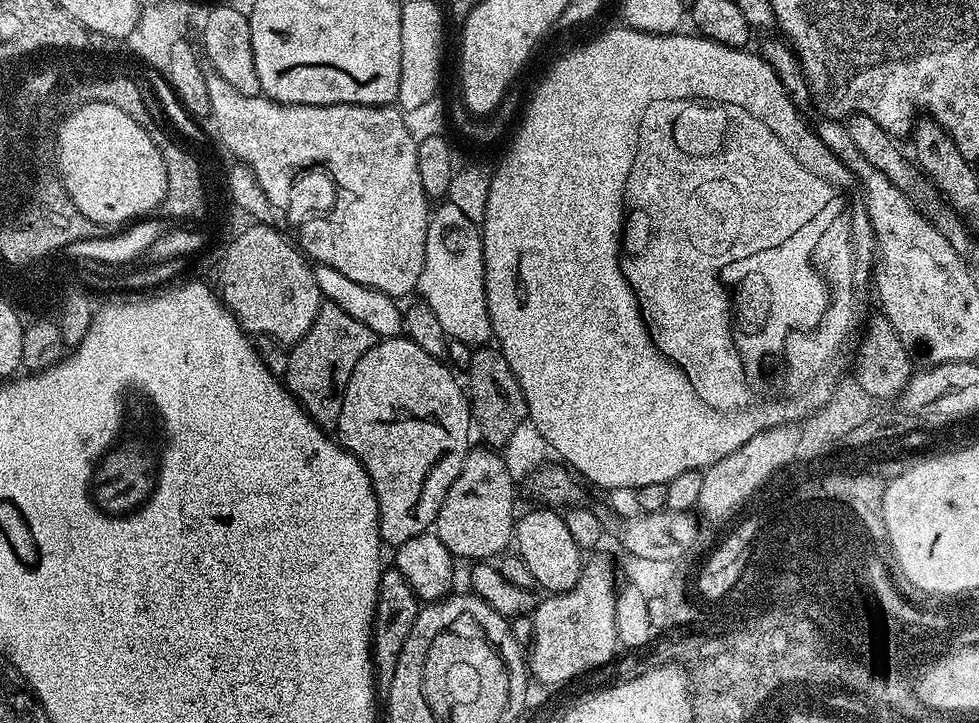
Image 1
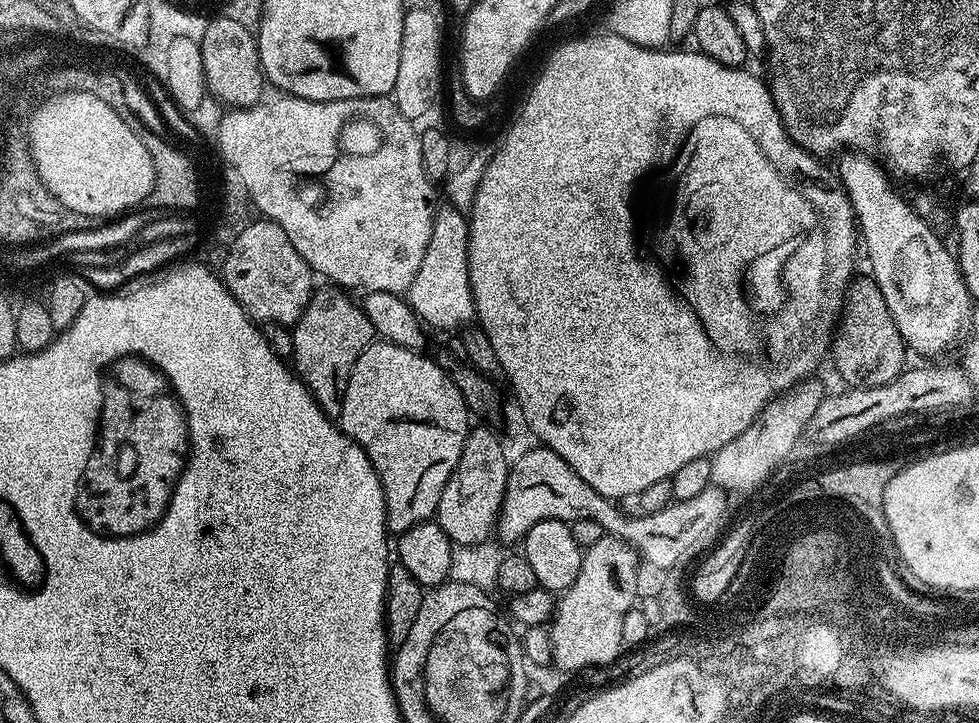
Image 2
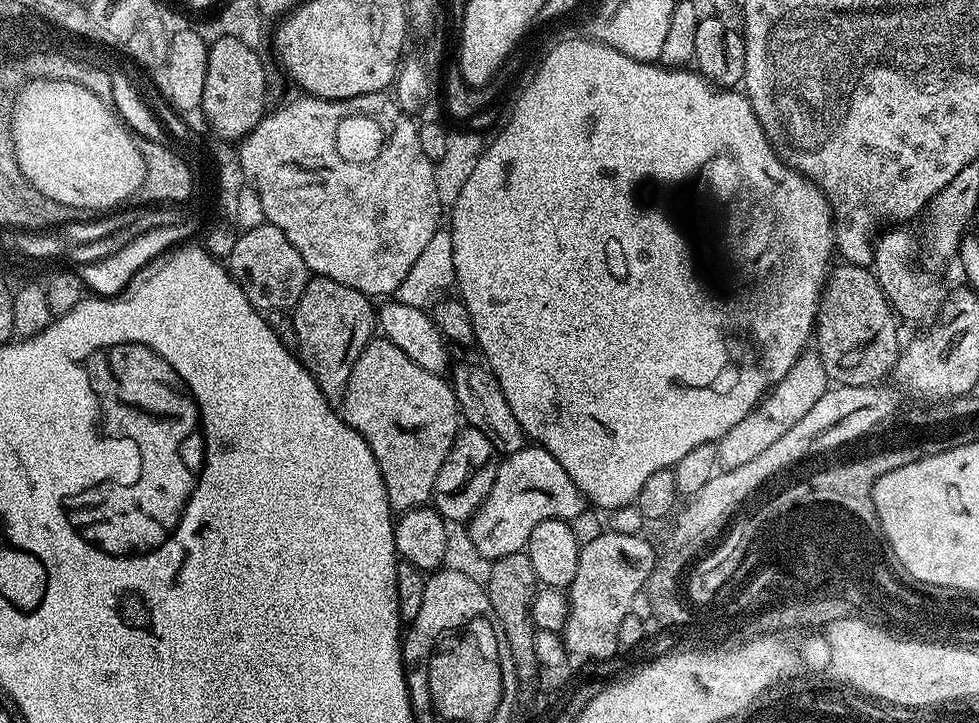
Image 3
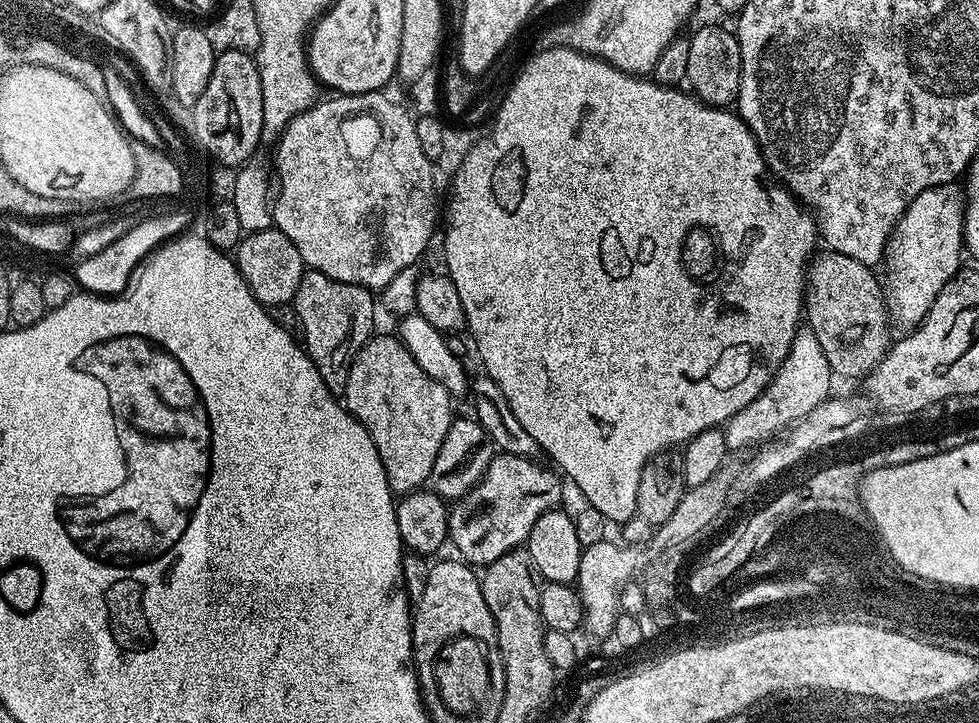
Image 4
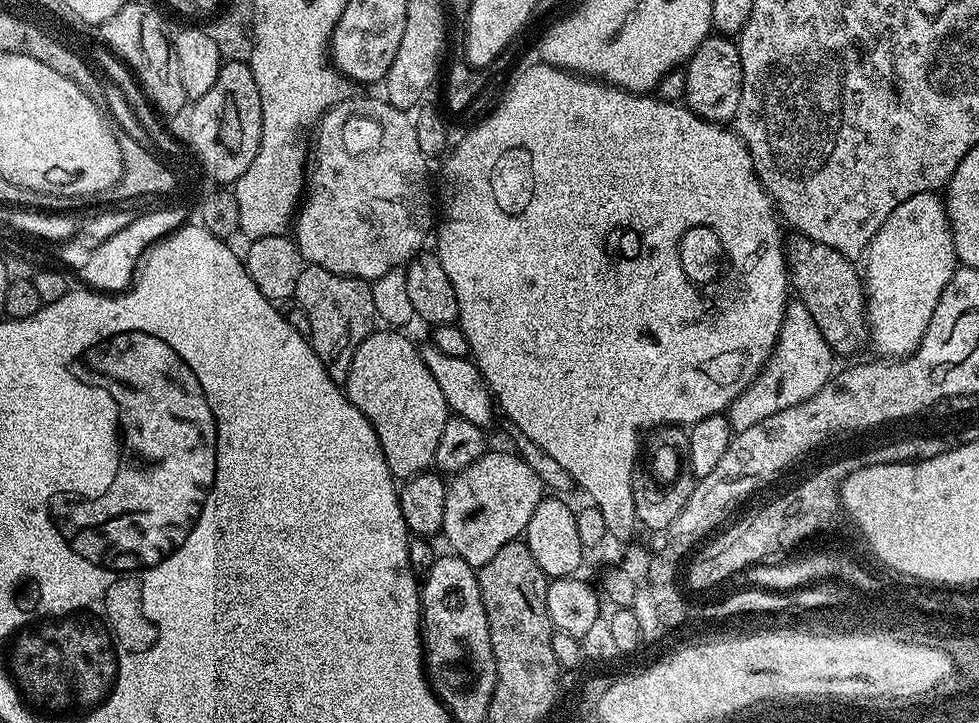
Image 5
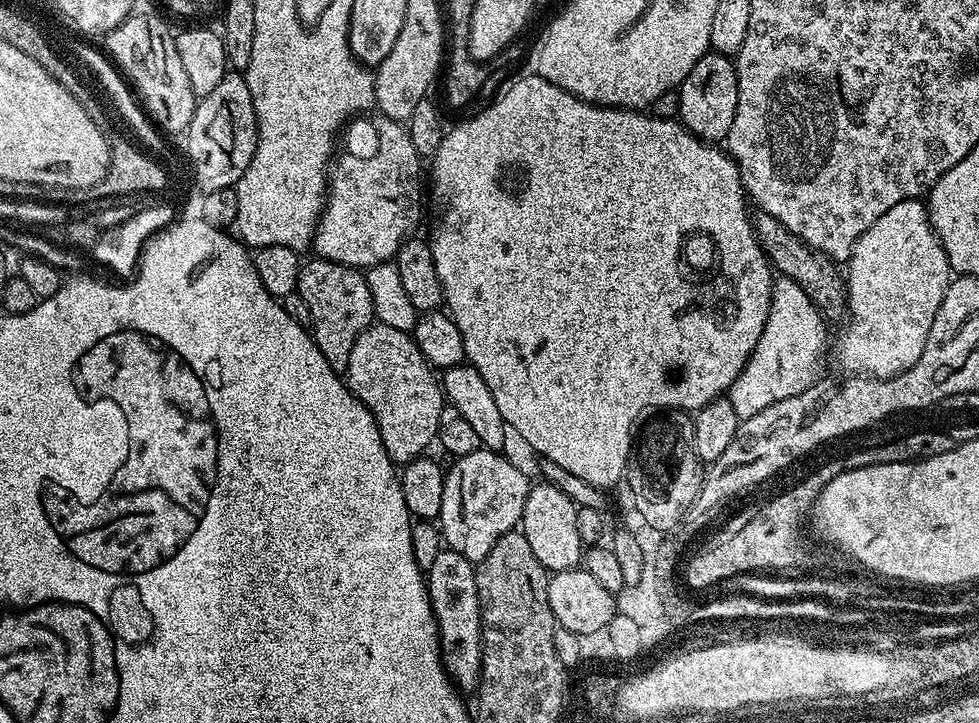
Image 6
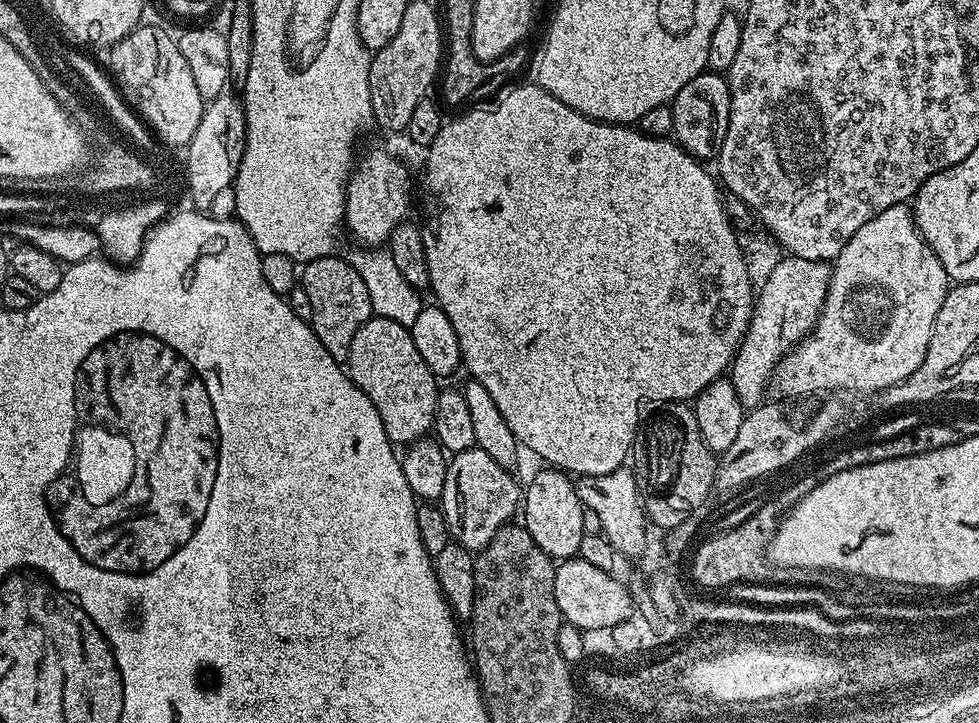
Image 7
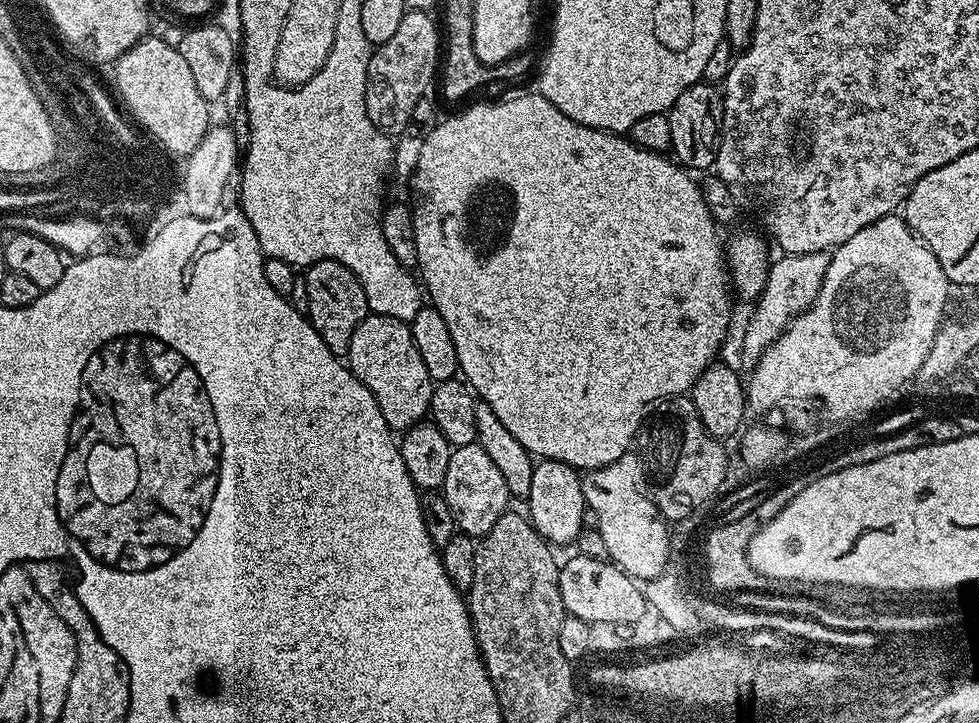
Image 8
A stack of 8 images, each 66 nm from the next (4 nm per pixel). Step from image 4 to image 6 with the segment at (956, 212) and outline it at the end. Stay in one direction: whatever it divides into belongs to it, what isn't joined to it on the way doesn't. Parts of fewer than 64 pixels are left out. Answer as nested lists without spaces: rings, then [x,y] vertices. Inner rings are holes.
[[[913,198],[898,202],[898,206],[890,206],[890,210],[886,210],[886,214],[882,214],[882,218],[878,218],[878,222],[874,222],[874,226],[870,226],[870,230],[866,230],[866,234],[862,234],[862,238],[858,238],[858,242],[854,242],[852,256],[846,261],[846,268],[848,268],[848,272],[846,270],[847,316],[843,321],[844,329],[841,330],[840,337],[837,340],[835,337],[834,340],[837,364],[835,367],[845,373],[860,373],[875,378],[887,378],[896,376],[899,372],[905,372],[907,368],[918,362],[918,358],[922,358],[922,350],[926,350],[926,338],[930,334],[930,326],[934,326],[934,314],[938,314],[938,306],[942,306],[942,298],[950,283],[950,269],[946,250],[942,246],[938,234],[932,229],[925,201],[920,198]]]

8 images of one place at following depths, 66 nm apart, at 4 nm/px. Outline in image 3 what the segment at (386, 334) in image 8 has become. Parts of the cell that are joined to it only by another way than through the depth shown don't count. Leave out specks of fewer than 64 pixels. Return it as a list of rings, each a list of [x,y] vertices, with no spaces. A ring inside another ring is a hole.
[[[373,338],[354,362],[354,370],[350,370],[342,415],[366,438],[366,446],[370,446],[380,467],[393,513],[425,507],[433,499],[438,472],[462,427],[451,383],[444,376],[422,370],[418,362],[410,362],[394,342]]]

